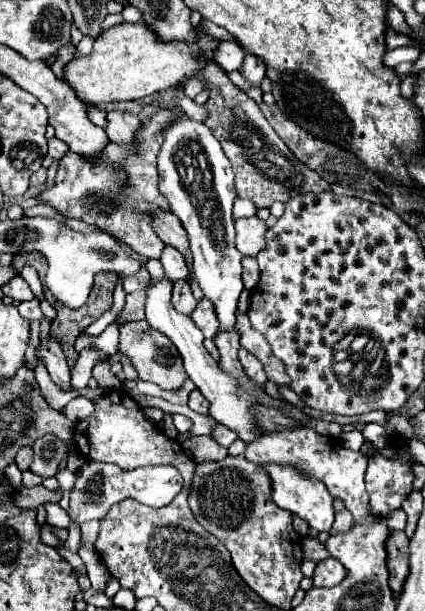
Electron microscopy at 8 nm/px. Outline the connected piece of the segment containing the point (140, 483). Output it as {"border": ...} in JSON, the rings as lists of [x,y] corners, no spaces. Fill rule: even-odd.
{"border":[[[86,461],[78,477],[78,483],[74,485],[70,493],[70,507],[66,513],[74,523],[82,525],[84,521],[102,519],[108,513],[108,509],[122,499],[136,499],[148,507],[168,505],[180,489],[182,489],[182,477],[170,465],[146,466],[131,471],[122,471],[118,465]],[[122,473],[131,475],[130,479],[122,479]]]}

